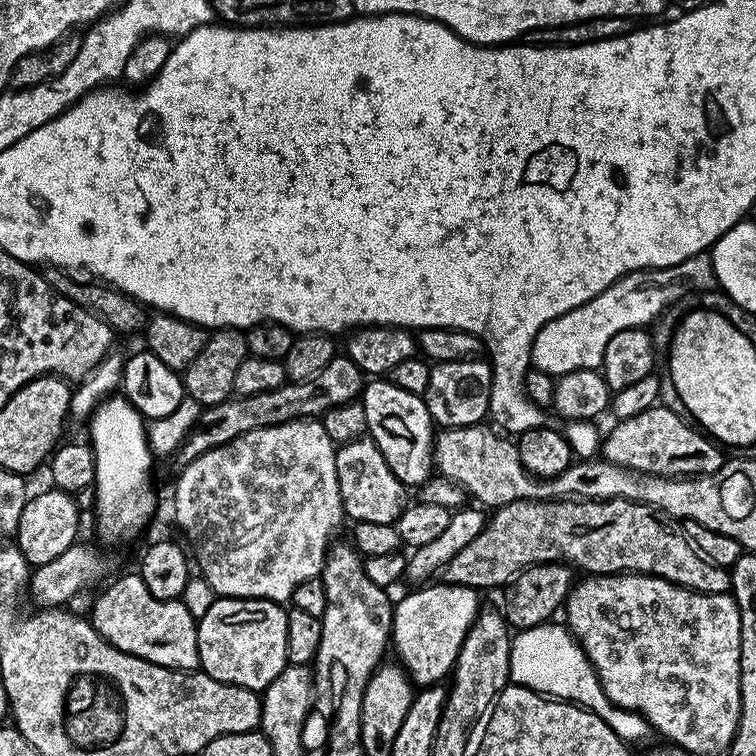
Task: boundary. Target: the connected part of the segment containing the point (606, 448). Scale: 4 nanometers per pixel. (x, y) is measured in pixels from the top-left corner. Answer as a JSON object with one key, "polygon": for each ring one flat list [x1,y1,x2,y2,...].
{"polygon":[[663,406,647,408,642,414,634,414,634,418,616,420,613,425,602,440,603,459,609,460,611,464,629,468,631,472,642,472,645,476,705,476,721,468,726,459,725,453,720,453,721,449,699,427,689,423,680,412,671,412]]}

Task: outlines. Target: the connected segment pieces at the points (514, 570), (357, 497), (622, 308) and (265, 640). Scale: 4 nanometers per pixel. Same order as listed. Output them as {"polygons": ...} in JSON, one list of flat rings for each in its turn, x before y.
{"polygons":[[[519,500,503,504,485,519,482,534,474,538,442,569,445,584,470,586,477,590,500,588,512,583,517,576,533,564,567,564,584,574,627,574,639,572,642,576,661,576,683,588,702,594,728,594,732,590,732,574,729,569,710,562,696,549,696,545,684,533,684,525,670,514,649,504,633,500]],[[371,438,351,440,349,444,341,444,336,450,336,469,338,470,338,490,342,498,345,517,349,521,382,522,395,524,406,507,404,492,406,485,396,477,394,470,382,458,382,450,378,450]],[[708,254,686,258,686,262,678,262,669,268,645,268,642,272,632,272,628,276,623,276,621,280,615,280,606,290,602,290,602,294,590,298,590,302,546,322,546,326,542,326,542,330,538,330,532,343,532,368,542,370,554,378,583,368,599,369,604,363,606,345,610,342,610,338,614,338,614,334,618,334,618,330,630,330,651,325,651,320,663,308,670,307,675,300,680,300,683,296,690,295,691,292,708,292,711,288,715,289,716,287,712,257]],[[225,596,213,601,204,613,199,613,196,626,200,668,210,678,218,678,218,682,242,686,254,693,268,688,270,682,274,682,274,678,278,678,280,671,288,664,286,658,287,611,272,600,239,600]]]}

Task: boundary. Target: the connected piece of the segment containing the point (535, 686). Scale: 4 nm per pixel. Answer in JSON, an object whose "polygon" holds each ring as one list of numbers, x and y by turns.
{"polygon":[[549,622,533,628,517,631,512,636,510,650,510,680,539,692,548,698,555,698,588,709,597,714,625,742,644,740,650,733,650,725,638,712,627,712,617,704,612,704,600,685,594,666,588,661,584,647,577,642,576,637,568,631,563,623]]}

